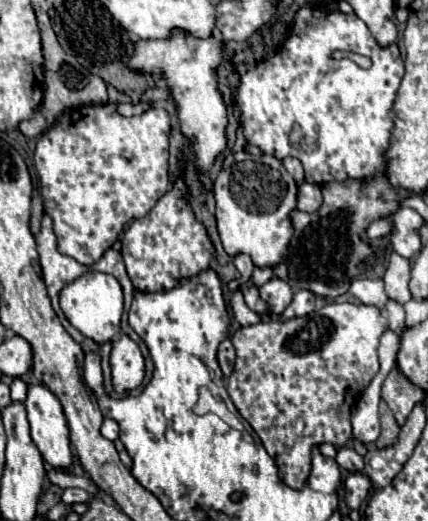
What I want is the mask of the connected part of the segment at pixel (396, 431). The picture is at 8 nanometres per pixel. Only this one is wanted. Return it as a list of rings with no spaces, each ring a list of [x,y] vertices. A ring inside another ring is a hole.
[[[380,401],[380,423],[382,423],[382,433],[376,441],[376,447],[384,449],[384,447],[396,445],[398,435],[400,435],[400,427],[394,419],[394,413],[390,413],[390,407],[386,405],[386,401]]]

